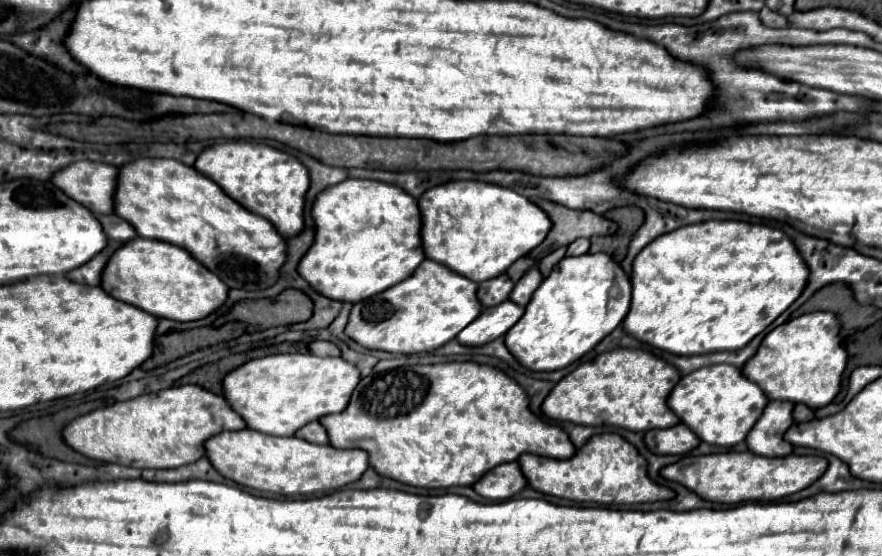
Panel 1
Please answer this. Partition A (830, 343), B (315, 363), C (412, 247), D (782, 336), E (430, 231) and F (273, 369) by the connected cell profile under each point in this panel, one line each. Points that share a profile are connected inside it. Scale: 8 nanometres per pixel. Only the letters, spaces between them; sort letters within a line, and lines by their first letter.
A D
B F
C
E

